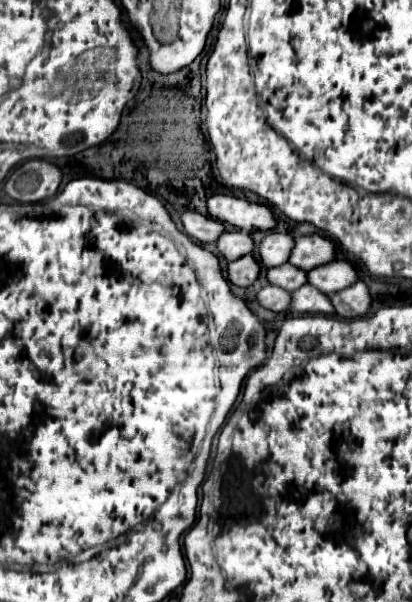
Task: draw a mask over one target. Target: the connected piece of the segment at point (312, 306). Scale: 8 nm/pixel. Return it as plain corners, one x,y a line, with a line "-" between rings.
304,284
292,292
290,310
298,314
334,314
330,300
310,284

